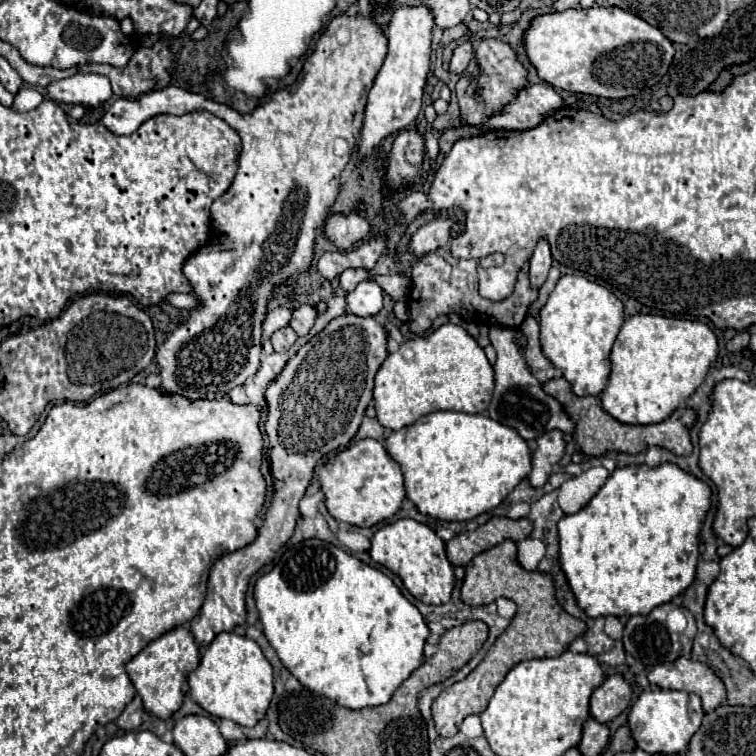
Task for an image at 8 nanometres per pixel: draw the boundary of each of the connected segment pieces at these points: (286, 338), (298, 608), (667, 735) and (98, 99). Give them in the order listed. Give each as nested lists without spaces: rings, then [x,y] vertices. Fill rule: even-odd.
[[[282,327],[282,329],[274,331],[270,339],[272,339],[274,351],[288,351],[294,345],[294,341],[298,339],[298,335],[294,335],[294,329],[290,329],[290,327]]]
[[[306,539],[288,547],[272,571],[254,585],[254,601],[268,643],[284,667],[310,691],[324,695],[348,709],[376,707],[390,701],[392,693],[422,665],[424,643],[430,629],[420,611],[400,593],[394,581],[350,553],[320,539]]]
[[[657,689],[642,693],[638,697],[638,701],[632,705],[632,711],[628,715],[628,725],[632,729],[634,741],[642,751],[652,755],[654,753],[674,755],[688,747],[692,735],[702,725],[702,717],[704,717],[704,711],[698,695],[686,693],[686,691]],[[636,727],[640,727],[638,733],[636,733]]]
[[[76,73],[68,79],[54,81],[46,91],[56,103],[82,107],[98,107],[112,97],[110,79],[96,73]]]

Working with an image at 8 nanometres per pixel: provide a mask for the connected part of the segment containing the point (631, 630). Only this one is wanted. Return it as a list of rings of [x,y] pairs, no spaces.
[[[664,603],[656,607],[650,615],[634,615],[628,619],[624,627],[624,649],[628,655],[632,655],[636,661],[642,661],[646,667],[656,667],[660,663],[674,663],[682,655],[682,647],[678,641],[678,633],[670,633],[666,627],[666,613],[674,609],[672,603]]]

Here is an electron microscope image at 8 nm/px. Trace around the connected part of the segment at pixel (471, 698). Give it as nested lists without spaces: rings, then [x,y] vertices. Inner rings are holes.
[[[506,539],[504,543],[482,551],[466,565],[466,579],[460,589],[460,597],[466,605],[478,607],[484,603],[492,603],[498,597],[508,597],[518,605],[518,611],[510,623],[510,627],[496,639],[494,647],[488,651],[484,661],[464,679],[450,687],[446,687],[440,697],[432,705],[432,715],[436,729],[442,737],[450,737],[458,733],[460,723],[466,715],[482,713],[488,705],[488,699],[494,695],[496,687],[502,683],[506,673],[518,665],[520,661],[528,659],[542,659],[542,657],[558,657],[568,649],[568,645],[578,637],[584,635],[586,623],[568,615],[562,605],[556,601],[554,581],[550,573],[540,571],[526,571],[516,559],[516,543]]]

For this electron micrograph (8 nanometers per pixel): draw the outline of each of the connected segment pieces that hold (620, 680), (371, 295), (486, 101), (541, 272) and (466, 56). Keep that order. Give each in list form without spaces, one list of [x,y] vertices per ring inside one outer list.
[[[610,675],[590,697],[590,713],[600,723],[608,723],[618,717],[630,705],[632,689],[622,675]]]
[[[362,281],[358,287],[346,295],[348,309],[358,317],[376,315],[384,303],[384,291],[374,281]]]
[[[500,39],[482,41],[478,45],[476,59],[478,59],[478,65],[482,71],[478,75],[478,91],[476,91],[476,95],[472,95],[468,99],[460,99],[460,111],[462,111],[464,123],[474,123],[478,127],[482,123],[482,119],[486,119],[488,115],[498,111],[502,105],[510,103],[510,99],[514,99],[514,95],[526,87],[526,69],[518,63],[516,53]]]
[[[540,241],[534,249],[534,255],[530,259],[530,267],[528,267],[528,275],[530,275],[530,285],[534,289],[540,289],[542,283],[548,277],[552,265],[552,255],[550,255],[550,245],[546,241]]]
[[[466,41],[466,43],[460,43],[454,53],[452,53],[452,61],[450,61],[450,73],[456,73],[460,75],[462,71],[466,71],[470,59],[472,59],[472,43]]]

